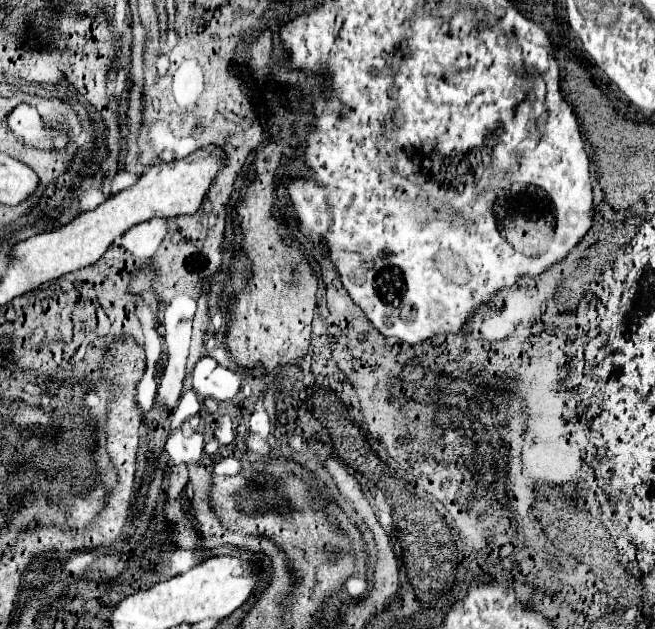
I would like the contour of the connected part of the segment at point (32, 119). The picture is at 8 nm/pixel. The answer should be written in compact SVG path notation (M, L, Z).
M21 102L17 104L5 118L5 126L9 132L13 132L17 138L25 142L29 148L45 150L45 152L59 152L55 146L57 138L63 138L69 142L69 124L67 120L59 118L55 126L45 124L41 114L37 112L35 106Z

